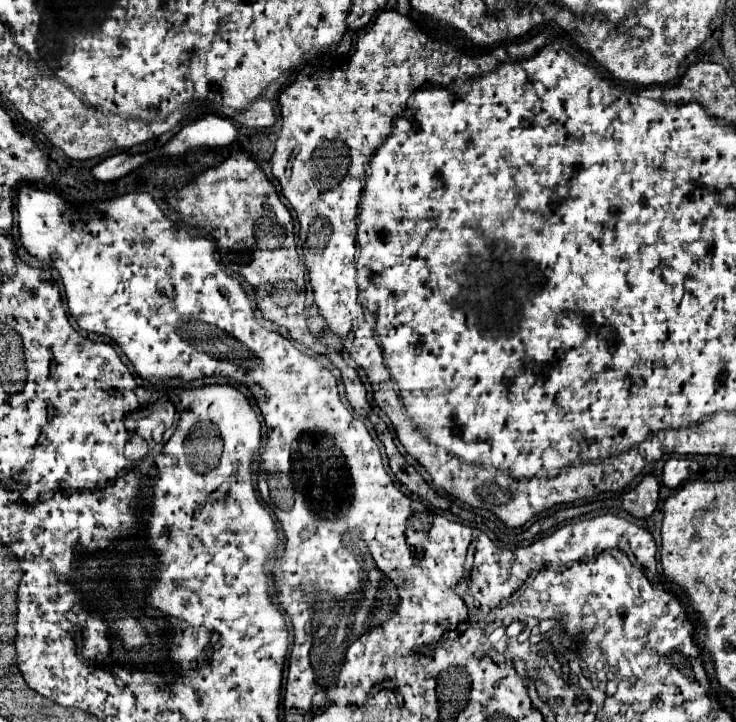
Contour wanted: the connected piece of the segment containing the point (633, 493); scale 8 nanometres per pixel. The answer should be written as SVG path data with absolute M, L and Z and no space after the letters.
M646 475L638 487L626 491L622 497L620 497L620 509L624 509L626 513L634 515L634 517L640 517L640 519L646 519L654 513L656 509L656 503L658 503L658 491L660 491L660 485L656 481L654 475Z

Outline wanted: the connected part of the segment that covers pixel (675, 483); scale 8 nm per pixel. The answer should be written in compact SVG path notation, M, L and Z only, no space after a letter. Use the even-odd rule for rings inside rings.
M672 457L666 461L664 471L662 471L662 483L670 489L680 487L692 473L698 471L698 463L692 459L684 457Z

